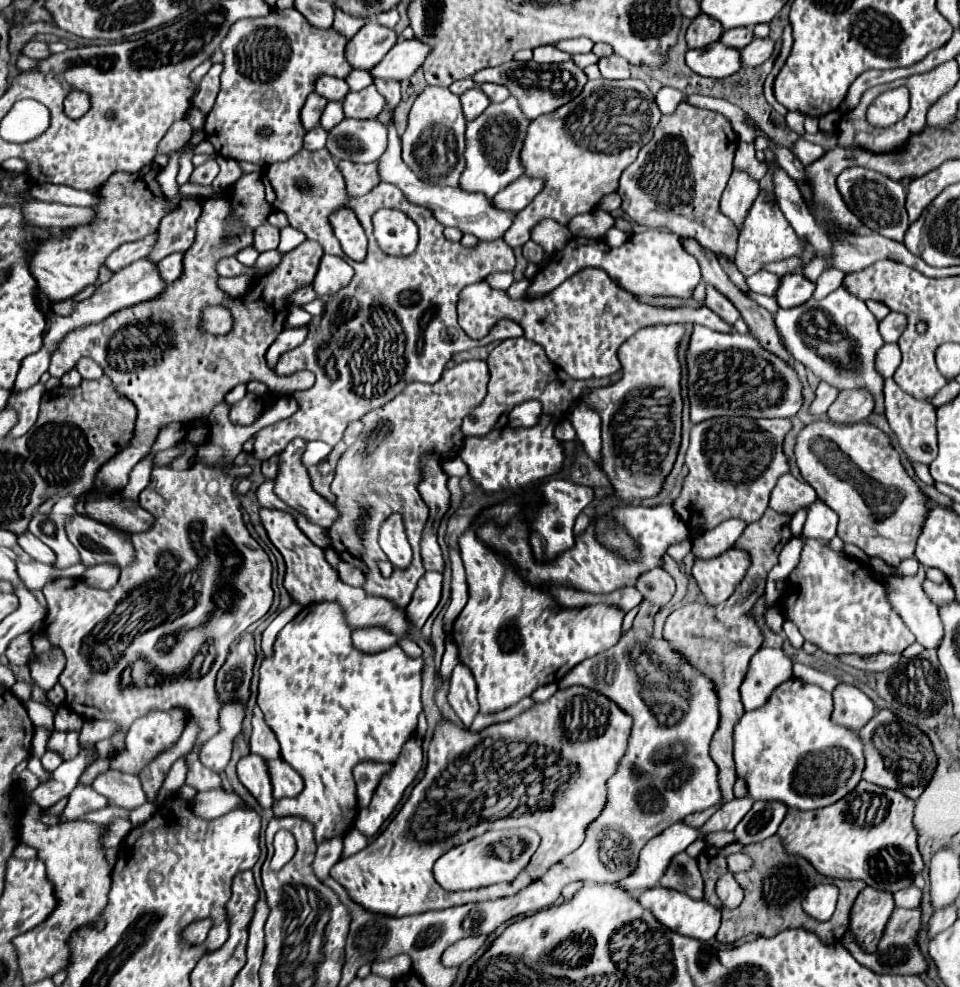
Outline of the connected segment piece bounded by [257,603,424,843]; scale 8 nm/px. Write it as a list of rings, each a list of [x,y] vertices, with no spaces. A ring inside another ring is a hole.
[[[337,603],[307,605],[281,629],[273,643],[273,653],[261,661],[257,705],[281,745],[283,761],[303,777],[305,787],[293,799],[277,799],[273,803],[275,817],[285,817],[289,811],[301,811],[301,815],[315,825],[317,843],[343,837],[355,827],[357,787],[351,771],[359,761],[393,763],[409,737],[415,735],[417,715],[421,711],[423,666],[422,657],[407,657],[399,645],[375,655],[359,653],[351,645],[351,629]]]

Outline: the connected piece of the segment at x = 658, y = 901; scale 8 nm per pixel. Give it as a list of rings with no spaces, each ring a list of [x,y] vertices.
[[[653,887],[647,889],[639,895],[633,895],[645,909],[649,909],[655,919],[659,923],[663,923],[665,927],[669,927],[675,933],[681,933],[685,937],[693,937],[699,941],[709,941],[711,937],[715,937],[715,933],[719,931],[719,923],[721,923],[721,911],[705,901],[695,901],[685,893],[673,891],[673,889],[665,889],[665,887]]]

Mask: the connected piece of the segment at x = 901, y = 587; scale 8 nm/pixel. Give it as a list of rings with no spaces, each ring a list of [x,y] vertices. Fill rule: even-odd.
[[[925,569],[913,577],[885,577],[883,585],[893,609],[925,649],[937,649],[943,637],[943,625],[937,605],[923,591]]]

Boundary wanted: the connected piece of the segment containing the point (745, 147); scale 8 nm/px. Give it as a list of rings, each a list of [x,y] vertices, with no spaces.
[[[739,143],[735,159],[733,159],[733,167],[735,169],[745,169],[745,173],[749,173],[749,177],[757,177],[757,181],[763,177],[763,163],[755,157],[755,149],[749,143]]]

